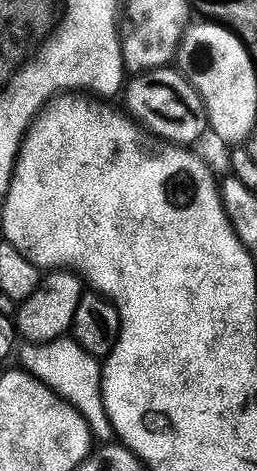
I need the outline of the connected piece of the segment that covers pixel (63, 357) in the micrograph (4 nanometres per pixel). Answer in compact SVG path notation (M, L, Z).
M67 336L58 338L56 342L40 342L25 346L22 369L34 378L42 380L50 390L63 397L87 421L87 426L96 439L110 439L107 437L112 437L113 431L103 399L103 368L100 359L85 352L85 348Z

